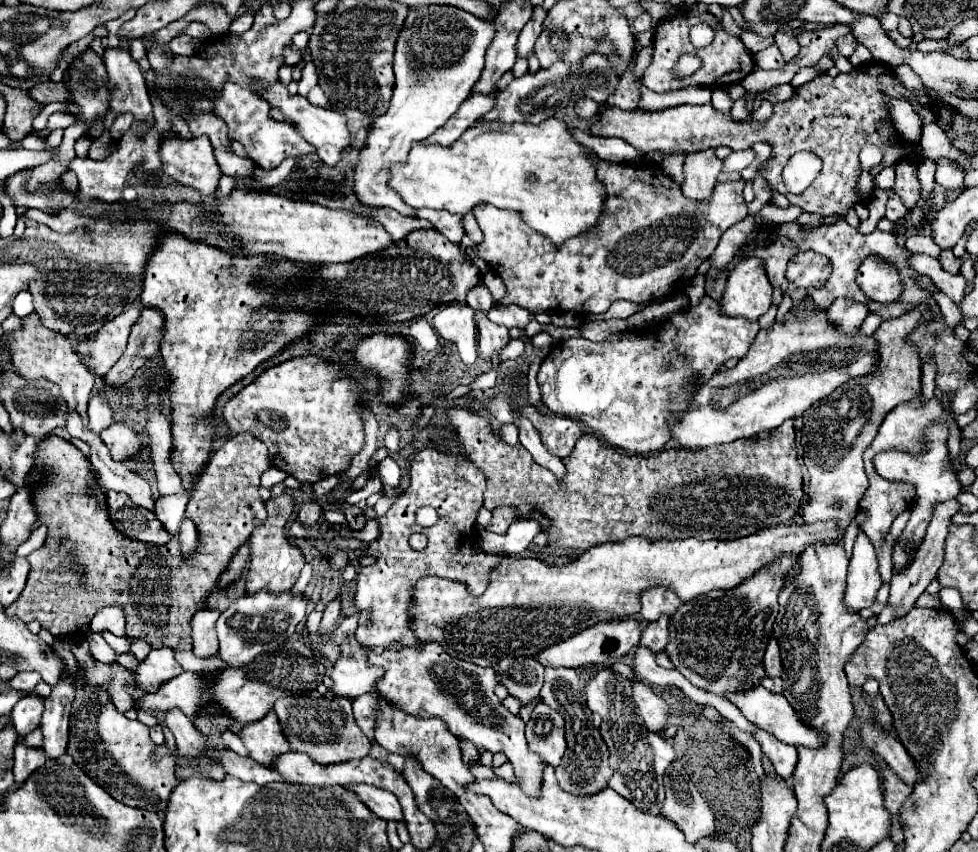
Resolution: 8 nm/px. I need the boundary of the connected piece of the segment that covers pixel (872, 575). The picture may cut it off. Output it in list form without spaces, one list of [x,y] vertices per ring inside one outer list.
[[[860,530],[848,566],[848,586],[844,592],[844,606],[850,612],[860,612],[862,608],[872,606],[880,586],[882,580],[878,574],[876,550],[868,540],[868,536],[864,534],[864,530]]]

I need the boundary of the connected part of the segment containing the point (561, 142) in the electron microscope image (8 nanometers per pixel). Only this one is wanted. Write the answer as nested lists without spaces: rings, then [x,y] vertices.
[[[546,118],[538,126],[534,124],[496,124],[480,122],[468,128],[450,148],[424,146],[418,142],[410,150],[408,164],[392,170],[392,188],[412,208],[436,208],[452,214],[466,214],[478,204],[492,204],[522,214],[522,220],[536,232],[552,238],[558,246],[568,238],[590,232],[606,200],[606,188],[596,180],[596,164],[590,162],[588,150],[572,138],[570,128],[558,118]]]

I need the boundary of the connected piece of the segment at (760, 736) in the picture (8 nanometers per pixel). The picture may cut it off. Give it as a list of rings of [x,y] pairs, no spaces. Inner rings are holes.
[[[754,726],[754,738],[758,740],[758,744],[762,746],[762,752],[770,758],[774,770],[782,776],[782,778],[790,778],[794,774],[796,762],[798,762],[798,752],[796,746],[790,744],[782,744],[780,740],[772,738],[770,734],[764,734],[764,730],[760,730],[758,726]]]

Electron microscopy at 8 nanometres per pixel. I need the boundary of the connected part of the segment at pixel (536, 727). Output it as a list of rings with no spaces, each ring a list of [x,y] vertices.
[[[540,702],[532,710],[532,718],[526,724],[526,740],[530,752],[536,752],[540,758],[544,758],[546,764],[558,766],[566,750],[564,718]]]

